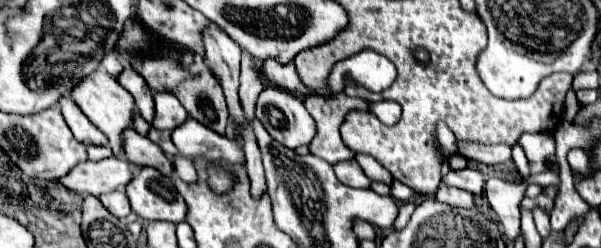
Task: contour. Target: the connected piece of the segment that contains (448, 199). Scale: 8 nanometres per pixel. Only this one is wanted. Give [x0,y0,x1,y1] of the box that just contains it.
[436,184,474,208]

